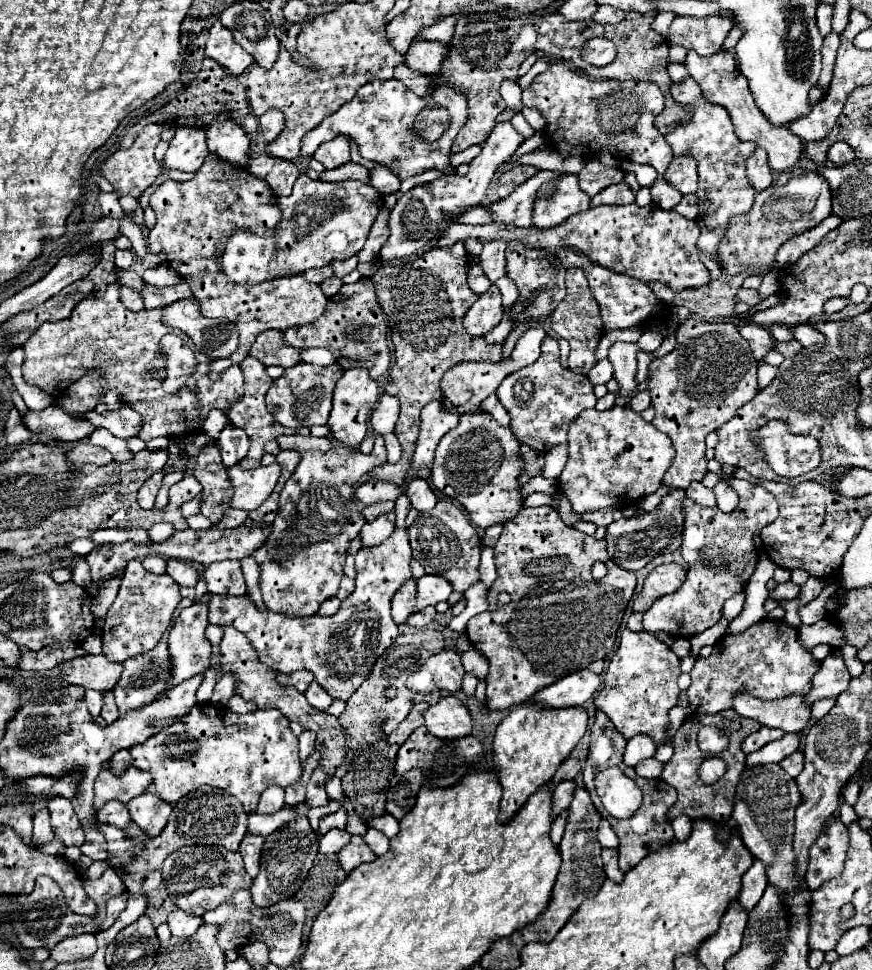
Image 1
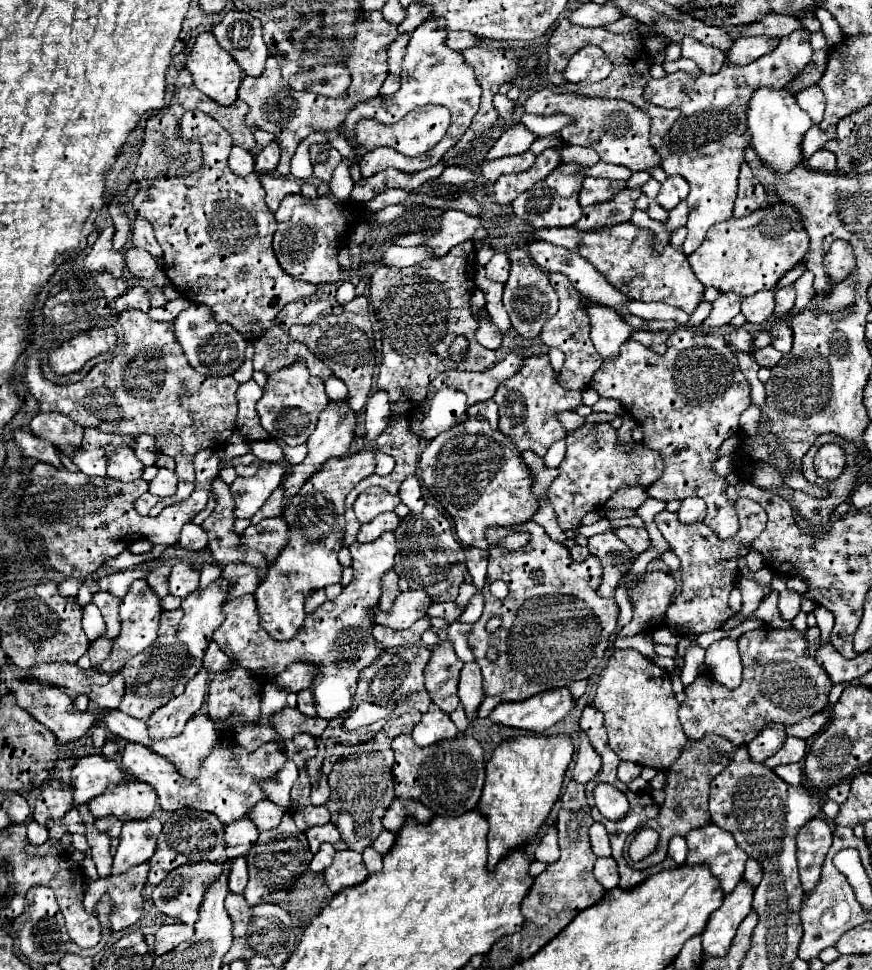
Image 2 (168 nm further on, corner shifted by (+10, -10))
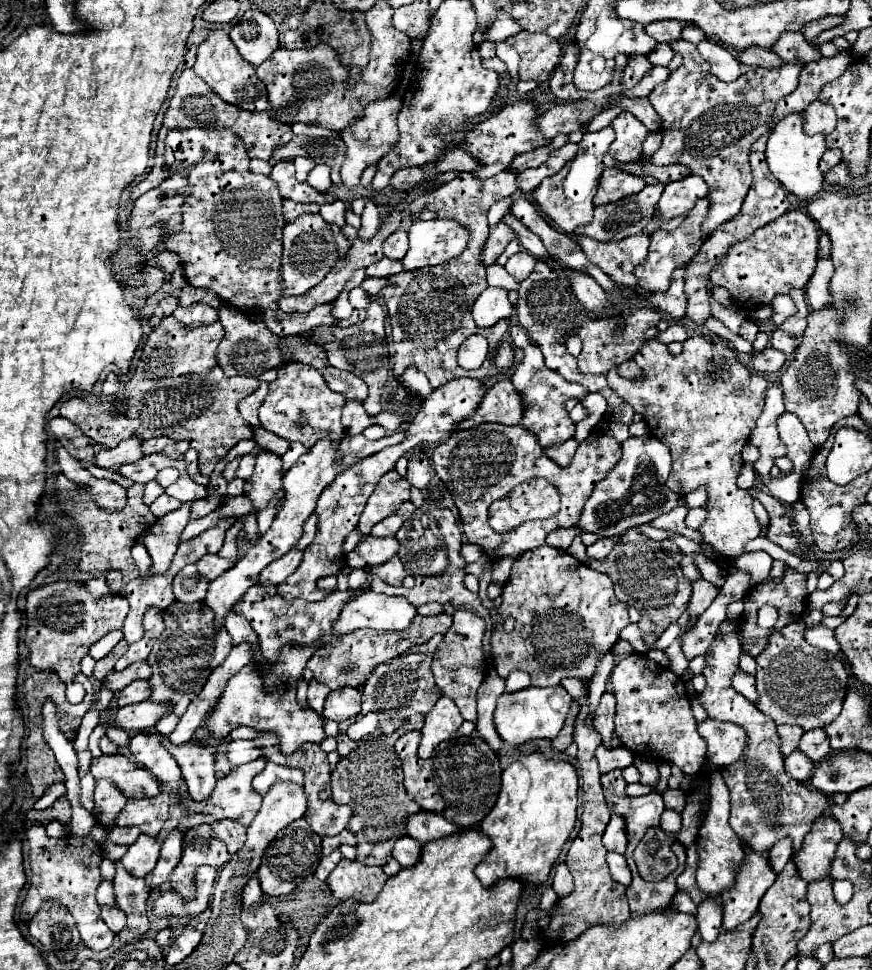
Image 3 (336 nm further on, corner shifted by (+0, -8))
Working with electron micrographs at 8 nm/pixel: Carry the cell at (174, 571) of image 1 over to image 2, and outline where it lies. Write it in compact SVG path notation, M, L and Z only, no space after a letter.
M175 563L169 575L169 595L185 597L199 585L199 569L191 563Z

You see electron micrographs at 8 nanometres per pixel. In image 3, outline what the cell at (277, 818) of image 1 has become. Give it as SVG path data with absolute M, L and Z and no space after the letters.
M223 819L223 821L215 821L211 825L211 835L217 837L219 841L223 841L229 849L229 853L237 853L243 843L245 843L245 827L231 821L231 819Z

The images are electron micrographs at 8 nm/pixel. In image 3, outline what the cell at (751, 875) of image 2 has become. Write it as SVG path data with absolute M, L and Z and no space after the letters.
M787 837L787 839L783 839L783 841L777 841L777 843L771 847L769 855L771 855L771 857L769 857L769 863L771 863L773 871L775 871L775 873L779 873L779 871L787 865L787 861L791 859L791 855L793 855L791 839Z

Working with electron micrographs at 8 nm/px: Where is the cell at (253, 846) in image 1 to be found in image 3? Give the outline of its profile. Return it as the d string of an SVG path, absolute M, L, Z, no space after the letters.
M253 875L247 883L247 887L243 889L243 907L251 907L251 905L257 905L261 901L261 887L259 887L259 881L257 877Z

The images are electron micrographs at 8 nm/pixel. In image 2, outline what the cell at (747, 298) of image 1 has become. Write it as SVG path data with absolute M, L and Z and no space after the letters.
M759 291L757 295L743 297L741 313L749 323L763 323L775 309L773 291Z

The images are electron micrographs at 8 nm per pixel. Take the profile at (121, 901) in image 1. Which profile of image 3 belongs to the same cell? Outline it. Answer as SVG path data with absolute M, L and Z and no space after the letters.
M173 831L165 837L165 841L161 845L161 857L159 857L155 869L145 877L145 881L149 881L151 887L163 885L169 879L175 865L181 861L181 855L183 855L183 833Z

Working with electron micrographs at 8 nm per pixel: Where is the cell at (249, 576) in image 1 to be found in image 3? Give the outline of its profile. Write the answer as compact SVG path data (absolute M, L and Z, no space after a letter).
M249 513L245 515L245 529L243 529L245 537L255 541L257 539L257 519L255 519L255 513Z

